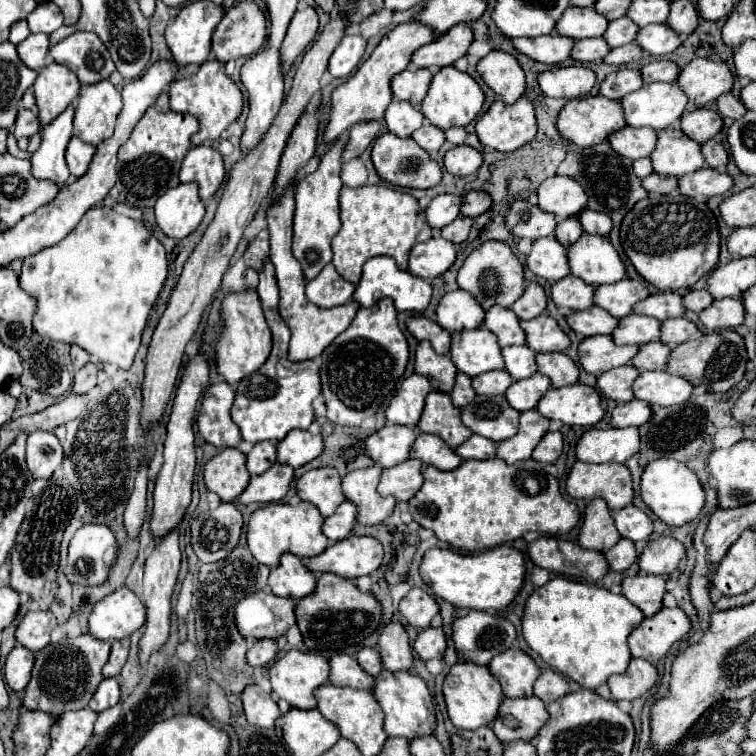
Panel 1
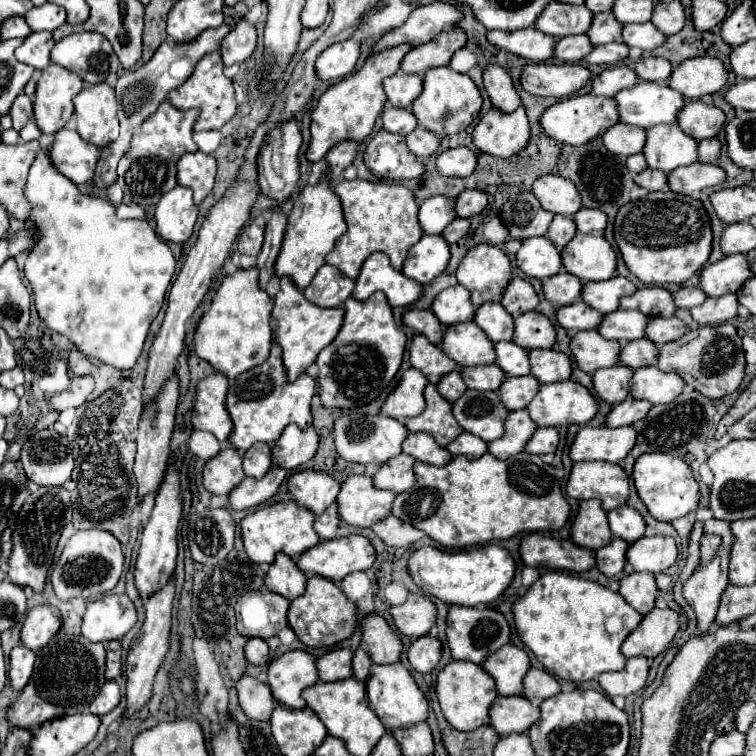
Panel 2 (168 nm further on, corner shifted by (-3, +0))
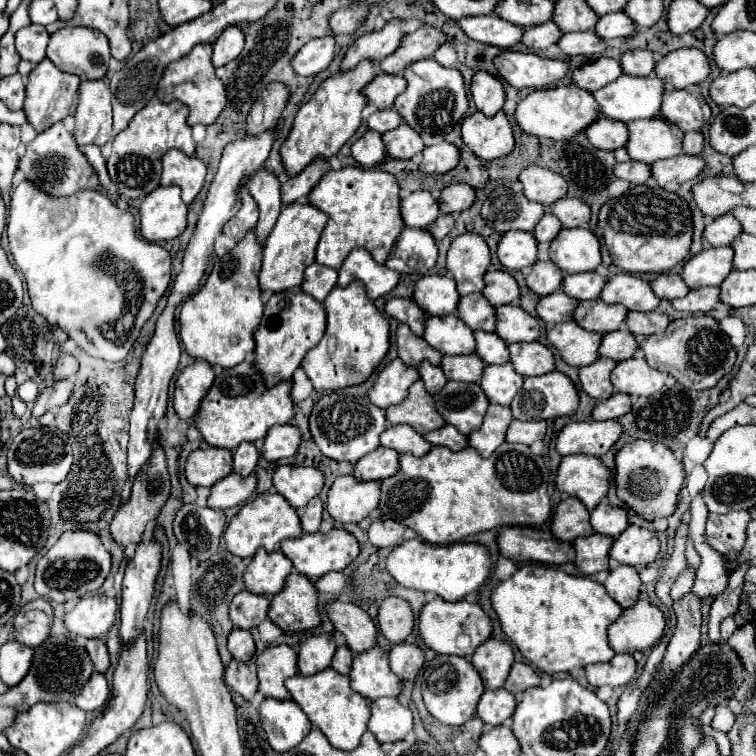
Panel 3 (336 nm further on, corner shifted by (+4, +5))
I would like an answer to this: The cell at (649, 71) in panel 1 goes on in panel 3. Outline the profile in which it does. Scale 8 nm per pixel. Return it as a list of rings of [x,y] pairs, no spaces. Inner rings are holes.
[[[630,50],[622,54],[622,70],[630,76],[650,76],[654,72],[654,58],[650,50]]]

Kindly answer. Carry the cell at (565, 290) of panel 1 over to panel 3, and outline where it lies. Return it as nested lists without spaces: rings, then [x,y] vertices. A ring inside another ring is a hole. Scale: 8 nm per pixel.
[[[538,260],[536,264],[532,264],[532,268],[526,274],[526,286],[538,296],[548,296],[560,288],[562,278],[564,276],[560,268],[556,268],[552,260],[544,260],[544,262]]]

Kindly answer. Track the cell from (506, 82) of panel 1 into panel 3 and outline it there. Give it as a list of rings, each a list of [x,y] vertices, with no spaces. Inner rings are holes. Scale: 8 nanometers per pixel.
[[[478,70],[474,74],[470,94],[472,94],[472,100],[474,100],[476,108],[480,112],[484,112],[486,116],[494,116],[504,106],[504,86],[502,86],[502,82],[496,76],[492,76],[484,70]]]

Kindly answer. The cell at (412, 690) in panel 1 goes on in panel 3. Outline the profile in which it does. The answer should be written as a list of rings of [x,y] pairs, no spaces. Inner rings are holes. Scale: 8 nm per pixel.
[[[380,646],[356,654],[348,676],[350,686],[366,700],[376,700],[382,696],[398,698],[402,692],[400,678],[390,670],[388,654]]]

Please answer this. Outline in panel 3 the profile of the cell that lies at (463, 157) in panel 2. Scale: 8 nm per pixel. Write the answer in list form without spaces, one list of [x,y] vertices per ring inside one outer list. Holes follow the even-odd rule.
[[[440,142],[422,150],[422,162],[418,168],[424,174],[444,174],[452,170],[458,164],[458,160],[460,160],[458,148],[450,142]]]

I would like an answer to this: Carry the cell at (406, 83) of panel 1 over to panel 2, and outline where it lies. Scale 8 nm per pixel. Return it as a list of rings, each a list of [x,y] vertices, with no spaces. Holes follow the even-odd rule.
[[[397,73],[383,81],[387,99],[395,107],[411,107],[411,101],[415,101],[415,97],[419,97],[419,93],[423,89],[421,85],[423,85],[421,75],[405,75],[405,73],[401,73],[401,75]]]

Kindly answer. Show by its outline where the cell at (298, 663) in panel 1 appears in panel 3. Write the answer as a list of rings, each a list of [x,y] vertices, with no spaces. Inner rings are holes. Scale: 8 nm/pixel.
[[[280,644],[266,648],[262,654],[256,656],[258,664],[258,690],[266,698],[276,700],[290,700],[290,692],[284,686],[284,680],[298,672],[296,666],[296,652],[294,648]]]

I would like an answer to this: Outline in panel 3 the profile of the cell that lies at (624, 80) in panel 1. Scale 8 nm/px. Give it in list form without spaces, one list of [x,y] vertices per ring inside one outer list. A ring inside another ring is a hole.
[[[598,58],[594,62],[588,62],[580,68],[576,68],[572,72],[572,80],[576,86],[588,90],[588,92],[594,92],[606,84],[610,84],[612,80],[616,80],[618,76],[622,74],[622,66],[618,60],[614,58]]]

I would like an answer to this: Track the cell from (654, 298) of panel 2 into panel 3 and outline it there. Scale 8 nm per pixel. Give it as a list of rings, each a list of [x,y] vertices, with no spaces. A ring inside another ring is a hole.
[[[614,274],[608,278],[608,284],[604,284],[600,300],[606,304],[622,304],[628,310],[648,312],[656,310],[660,304],[660,298],[652,292],[650,284],[634,274]]]

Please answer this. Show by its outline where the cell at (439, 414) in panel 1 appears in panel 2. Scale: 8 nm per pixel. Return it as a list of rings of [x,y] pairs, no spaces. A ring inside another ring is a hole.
[[[431,383],[425,387],[425,401],[427,401],[425,411],[417,417],[407,419],[405,427],[415,433],[417,431],[431,433],[441,447],[447,447],[451,441],[455,441],[455,437],[459,437],[459,433],[463,433],[461,425],[455,421],[451,413],[451,403],[447,403],[439,395],[437,387]]]

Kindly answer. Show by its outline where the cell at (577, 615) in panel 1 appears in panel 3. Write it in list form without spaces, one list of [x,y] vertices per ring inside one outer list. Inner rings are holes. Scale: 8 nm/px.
[[[524,564],[492,590],[490,602],[508,640],[526,660],[548,674],[608,662],[614,656],[606,630],[622,614],[622,608],[592,578],[570,576],[542,564]]]

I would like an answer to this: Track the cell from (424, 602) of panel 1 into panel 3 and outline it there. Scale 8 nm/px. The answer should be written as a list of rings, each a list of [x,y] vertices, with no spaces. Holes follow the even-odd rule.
[[[398,596],[386,598],[378,608],[378,628],[390,644],[404,642],[414,628],[414,614],[410,604]]]

